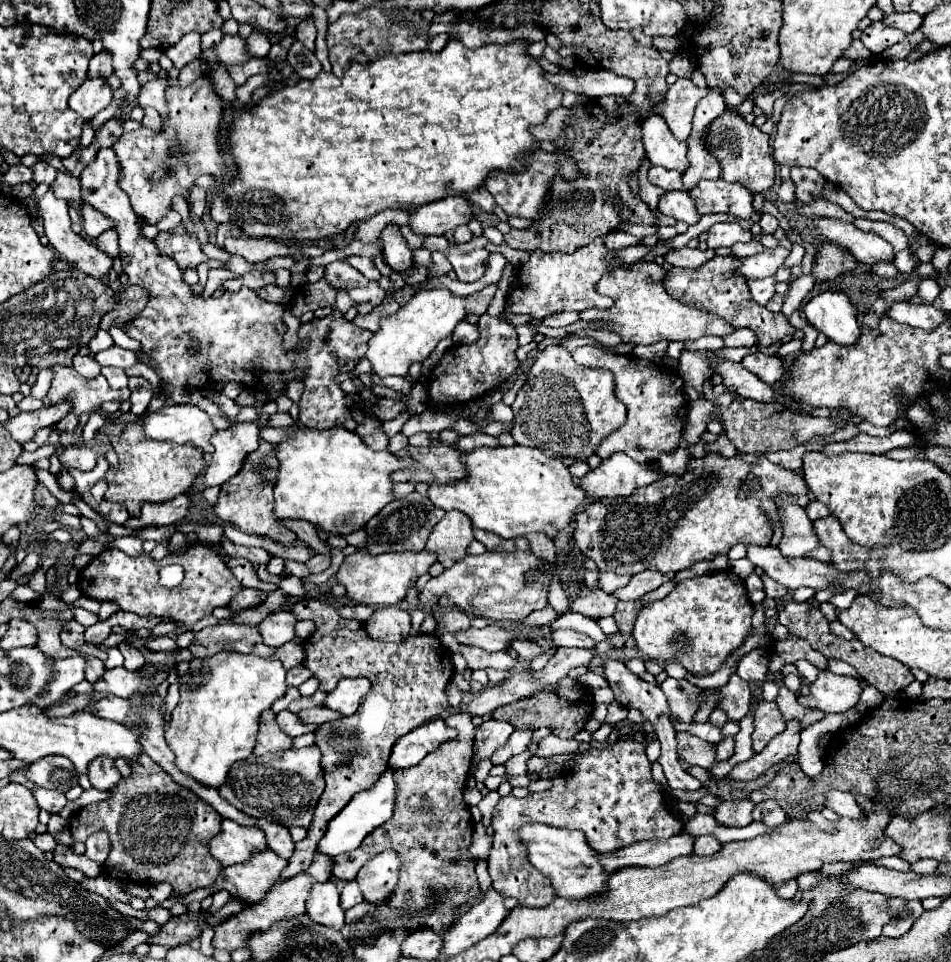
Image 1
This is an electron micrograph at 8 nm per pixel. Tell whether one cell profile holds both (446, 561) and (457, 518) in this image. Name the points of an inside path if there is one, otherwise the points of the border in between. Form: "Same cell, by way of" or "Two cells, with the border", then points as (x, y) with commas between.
Same cell, by way of (453, 540)

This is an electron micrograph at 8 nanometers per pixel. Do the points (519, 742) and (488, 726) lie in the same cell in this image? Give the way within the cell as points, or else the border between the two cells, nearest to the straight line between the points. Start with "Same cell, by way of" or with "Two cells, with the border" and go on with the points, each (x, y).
Two cells, with the border (490, 759), (493, 753), (505, 745), (509, 737), (512, 737), (514, 730)

